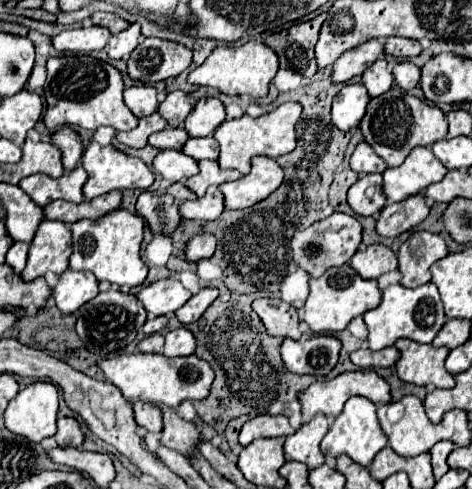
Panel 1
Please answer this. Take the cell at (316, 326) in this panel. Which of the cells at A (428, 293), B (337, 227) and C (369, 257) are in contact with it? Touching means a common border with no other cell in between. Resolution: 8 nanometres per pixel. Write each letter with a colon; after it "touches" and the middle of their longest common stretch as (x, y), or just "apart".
A: touches (377, 306)
B: touches (329, 267)
C: touches (359, 274)

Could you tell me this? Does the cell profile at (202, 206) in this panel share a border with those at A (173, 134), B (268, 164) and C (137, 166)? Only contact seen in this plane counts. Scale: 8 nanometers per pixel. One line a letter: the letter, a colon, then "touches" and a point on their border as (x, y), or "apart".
A: apart
B: touches (222, 197)
C: apart

